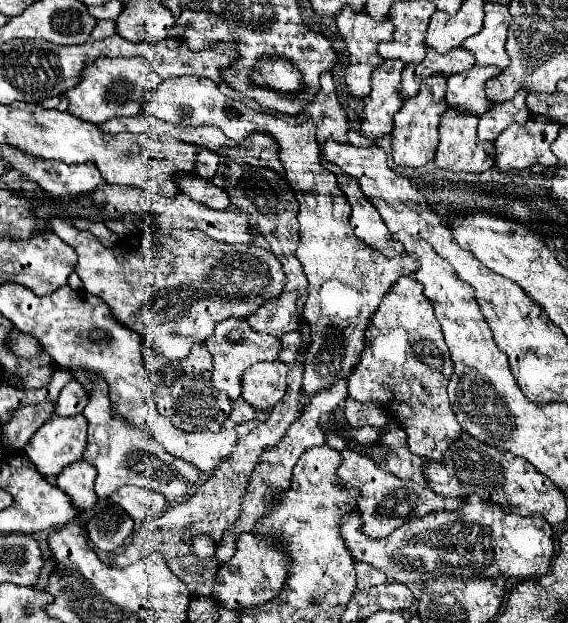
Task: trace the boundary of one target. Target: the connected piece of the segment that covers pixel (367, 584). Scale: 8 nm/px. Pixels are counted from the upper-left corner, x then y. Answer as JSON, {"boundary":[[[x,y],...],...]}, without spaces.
{"boundary":[[[357,562],[355,564],[355,570],[357,570],[357,588],[365,590],[365,588],[371,588],[371,586],[377,586],[377,584],[385,584],[389,578],[377,570],[377,568],[371,568],[369,564],[361,564]]]}

